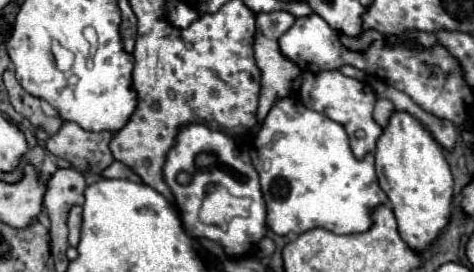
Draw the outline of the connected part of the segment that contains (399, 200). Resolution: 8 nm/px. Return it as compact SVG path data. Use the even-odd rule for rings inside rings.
M396 111L378 139L376 175L398 221L398 233L416 253L424 253L450 221L454 181L440 145L424 125L408 113Z

